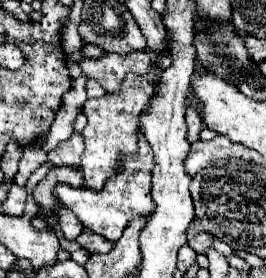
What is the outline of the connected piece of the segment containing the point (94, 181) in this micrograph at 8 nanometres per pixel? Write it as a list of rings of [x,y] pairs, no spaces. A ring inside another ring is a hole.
[[[128,73],[120,85],[118,93],[108,93],[100,99],[88,99],[84,105],[84,115],[88,119],[88,125],[82,131],[86,149],[82,153],[82,173],[88,189],[100,191],[104,181],[116,173],[116,161],[118,155],[132,155],[138,149],[138,125],[140,125],[140,113],[146,109],[148,101],[154,95],[154,85],[142,77]]]

